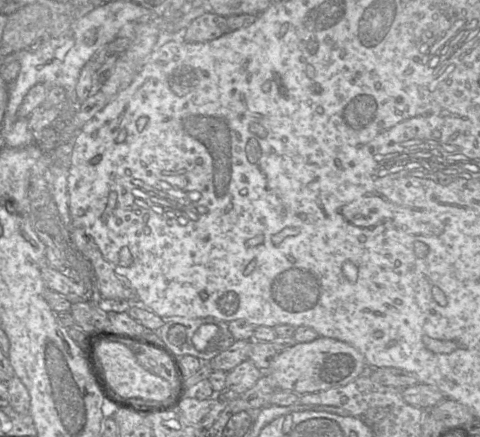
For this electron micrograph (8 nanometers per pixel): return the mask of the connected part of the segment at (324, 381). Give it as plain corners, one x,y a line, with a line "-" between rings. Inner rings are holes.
319,336
310,342
296,342
278,352
264,373
269,375
275,389
306,394
346,385
367,369
363,354
355,347
334,338

